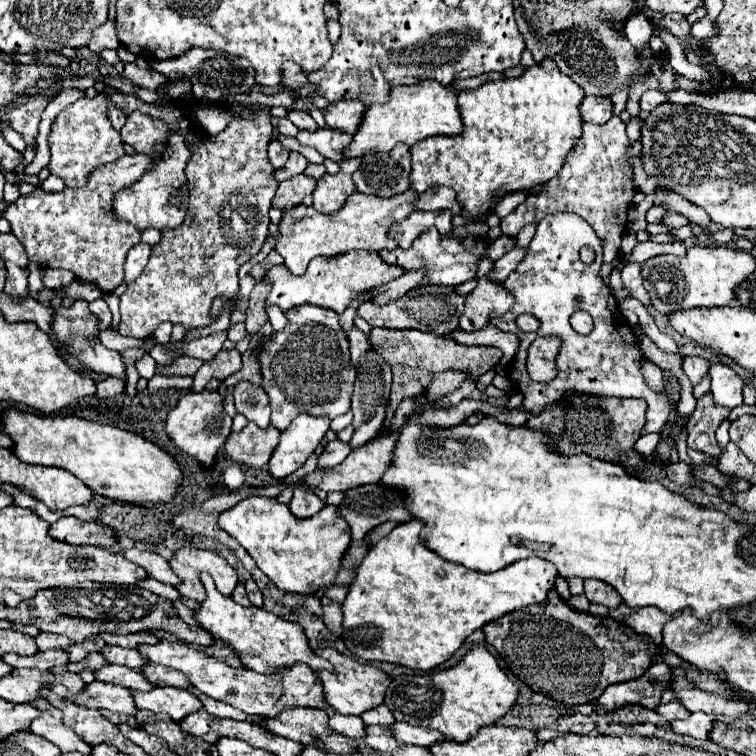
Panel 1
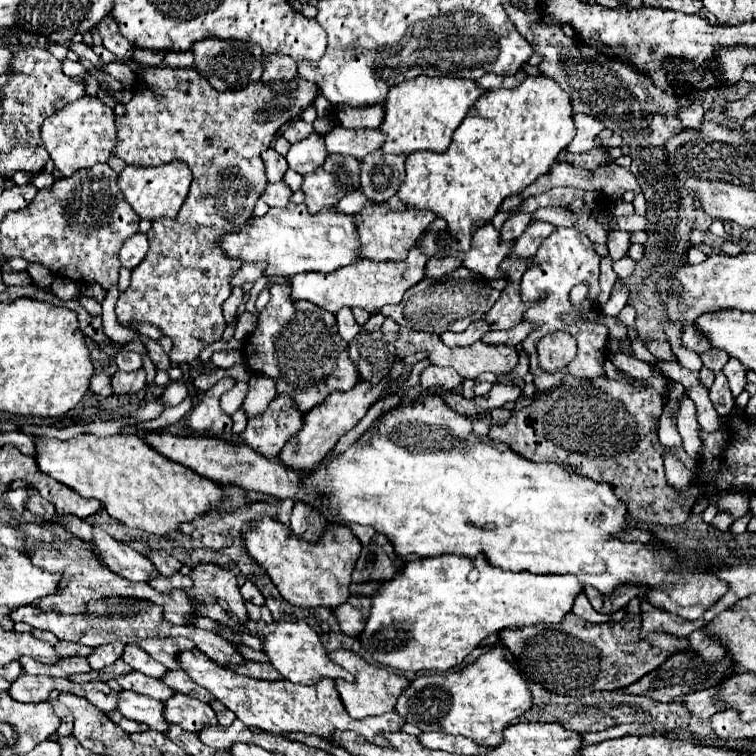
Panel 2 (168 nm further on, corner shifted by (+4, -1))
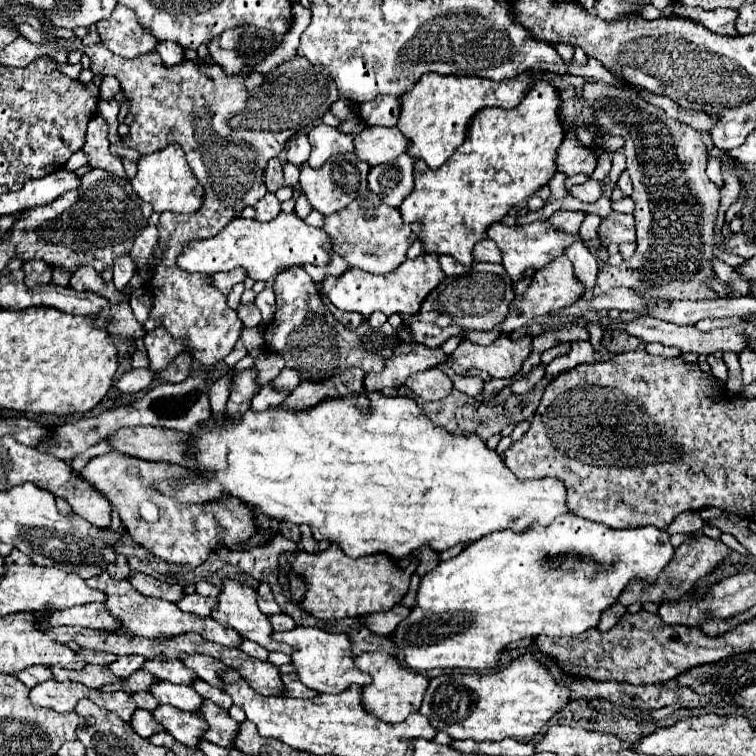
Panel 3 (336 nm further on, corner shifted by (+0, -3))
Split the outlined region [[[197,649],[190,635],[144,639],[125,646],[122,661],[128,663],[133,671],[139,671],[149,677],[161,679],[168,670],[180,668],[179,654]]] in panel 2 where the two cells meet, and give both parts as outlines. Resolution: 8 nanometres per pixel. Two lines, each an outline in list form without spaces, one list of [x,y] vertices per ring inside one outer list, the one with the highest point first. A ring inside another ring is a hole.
[[[190,635],[183,637],[171,637],[155,639],[144,639],[137,641],[137,645],[149,653],[153,659],[156,659],[162,665],[165,665],[168,670],[176,670],[180,668],[179,654],[184,651],[197,649]]]
[[[129,643],[125,646],[124,654],[122,655],[122,661],[128,663],[132,667],[133,671],[139,671],[149,677],[155,677],[161,679],[166,676],[168,669],[162,663],[153,659],[149,653],[146,653],[144,649],[140,648],[137,643]]]

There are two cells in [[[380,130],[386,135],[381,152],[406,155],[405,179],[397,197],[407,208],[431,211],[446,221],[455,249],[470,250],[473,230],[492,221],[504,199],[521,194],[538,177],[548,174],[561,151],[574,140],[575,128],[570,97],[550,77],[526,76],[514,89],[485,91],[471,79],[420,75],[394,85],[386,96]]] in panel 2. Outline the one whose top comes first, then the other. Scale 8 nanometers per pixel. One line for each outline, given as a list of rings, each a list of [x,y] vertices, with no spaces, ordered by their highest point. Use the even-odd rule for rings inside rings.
[[[539,74],[526,76],[514,89],[498,88],[485,91],[454,132],[444,153],[415,152],[407,155],[405,179],[397,197],[407,208],[431,211],[446,221],[446,230],[455,240],[455,249],[470,250],[473,230],[492,221],[504,199],[521,194],[538,177],[548,174],[558,161],[561,151],[574,140],[575,128],[570,97],[550,77]]]
[[[420,75],[394,85],[386,96],[384,117],[380,130],[386,135],[381,152],[411,155],[415,152],[444,153],[454,132],[471,111],[485,89],[471,79]]]

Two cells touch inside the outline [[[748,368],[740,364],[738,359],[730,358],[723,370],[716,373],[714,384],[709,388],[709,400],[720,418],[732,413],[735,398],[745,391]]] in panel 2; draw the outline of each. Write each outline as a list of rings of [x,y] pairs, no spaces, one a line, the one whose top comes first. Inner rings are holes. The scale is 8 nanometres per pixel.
[[[730,358],[729,361],[724,365],[723,373],[725,373],[733,397],[737,398],[745,391],[745,385],[747,385],[746,374],[748,368],[745,365],[740,364],[738,359]]]
[[[721,370],[716,373],[714,384],[709,388],[709,400],[713,403],[713,407],[720,418],[724,418],[732,413],[735,406],[735,397],[729,386],[728,379]]]

